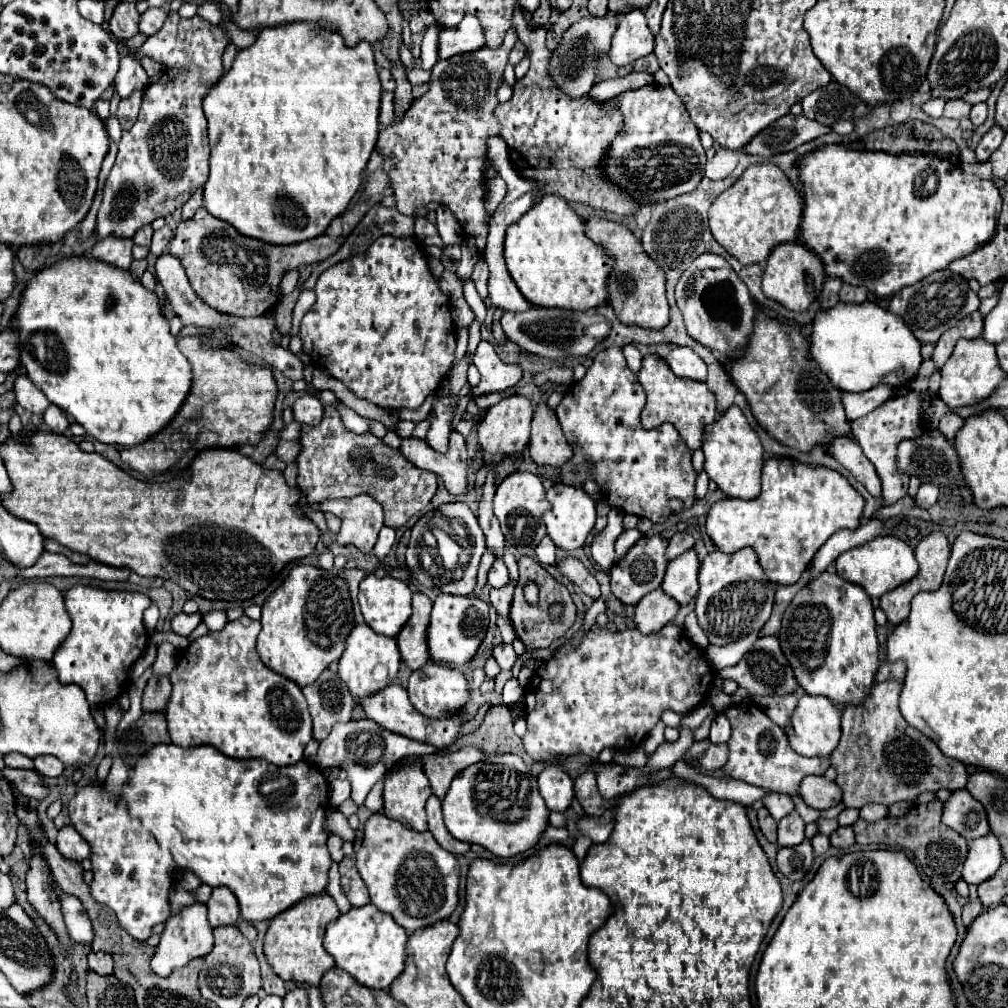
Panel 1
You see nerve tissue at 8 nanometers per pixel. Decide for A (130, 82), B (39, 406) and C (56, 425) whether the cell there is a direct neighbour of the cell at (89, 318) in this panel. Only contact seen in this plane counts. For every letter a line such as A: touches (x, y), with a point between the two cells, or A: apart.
A: apart
B: touches (37, 387)
C: touches (61, 410)

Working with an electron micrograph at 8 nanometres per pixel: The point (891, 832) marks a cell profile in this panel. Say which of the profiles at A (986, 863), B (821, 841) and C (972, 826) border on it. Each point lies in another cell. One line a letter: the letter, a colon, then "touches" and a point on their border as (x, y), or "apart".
A: touches (964, 859)
B: apart
C: touches (950, 827)

